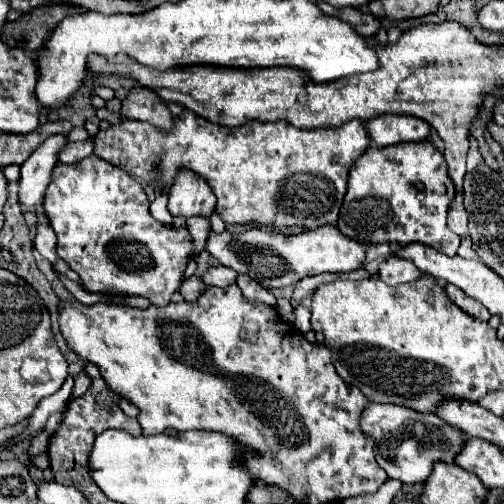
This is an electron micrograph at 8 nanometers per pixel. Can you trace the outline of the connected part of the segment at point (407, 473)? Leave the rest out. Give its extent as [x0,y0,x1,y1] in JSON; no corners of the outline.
[361,404,463,484]

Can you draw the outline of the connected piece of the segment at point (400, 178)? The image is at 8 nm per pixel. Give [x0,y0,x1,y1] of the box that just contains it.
[337,142,461,256]

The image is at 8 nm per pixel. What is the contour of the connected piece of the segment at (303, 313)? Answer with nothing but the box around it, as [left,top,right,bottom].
[293,304,311,334]

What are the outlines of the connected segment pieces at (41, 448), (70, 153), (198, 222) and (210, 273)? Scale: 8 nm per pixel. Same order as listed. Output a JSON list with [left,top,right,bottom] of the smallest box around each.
[[29,430,49,456],[59,142,93,164],[187,216,211,254],[201,266,237,288]]

